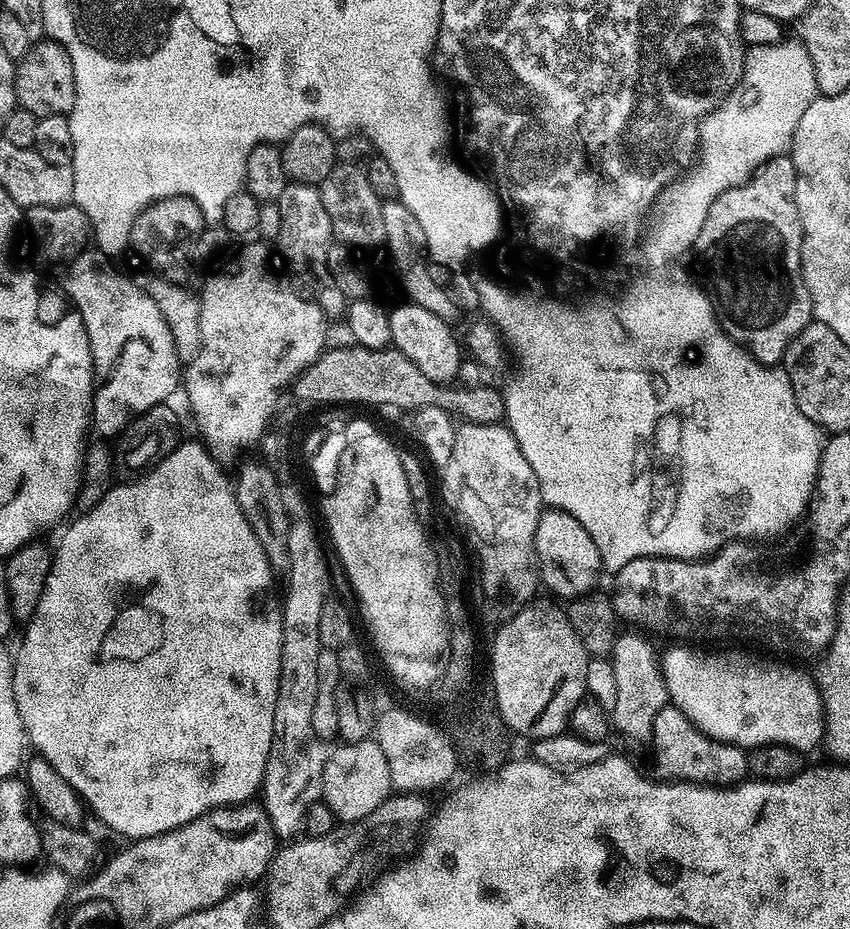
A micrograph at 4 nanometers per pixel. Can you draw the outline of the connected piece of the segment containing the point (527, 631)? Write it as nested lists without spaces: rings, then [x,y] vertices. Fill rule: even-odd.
[[[541,598],[533,599],[531,602],[525,604],[518,614],[514,614],[508,620],[503,621],[503,623],[497,627],[500,629],[497,630],[496,637],[492,640],[492,681],[490,681],[490,687],[496,694],[496,708],[500,712],[500,717],[504,719],[505,724],[508,725],[509,729],[511,729],[515,735],[517,732],[520,736],[529,736],[529,741],[532,742],[545,740],[551,736],[559,736],[568,728],[568,719],[574,710],[574,706],[578,706],[578,702],[585,699],[587,693],[586,672],[590,659],[588,651],[582,646],[582,642],[570,622],[567,611],[565,611],[555,599],[540,599]]]

